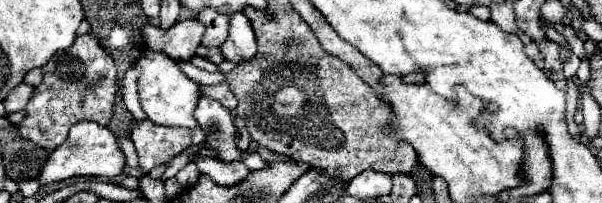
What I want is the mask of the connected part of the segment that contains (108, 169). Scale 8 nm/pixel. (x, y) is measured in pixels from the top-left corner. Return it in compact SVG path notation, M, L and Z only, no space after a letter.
M81 121L71 127L65 143L51 153L51 159L47 159L47 163L43 165L43 175L39 177L39 183L41 185L55 183L75 175L117 177L123 173L123 169L125 169L125 155L117 143L117 137L107 127L101 127L93 121Z

